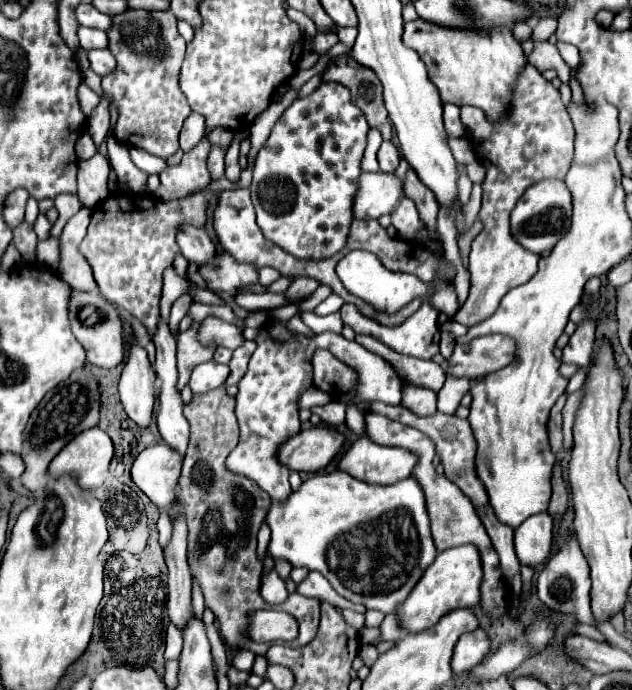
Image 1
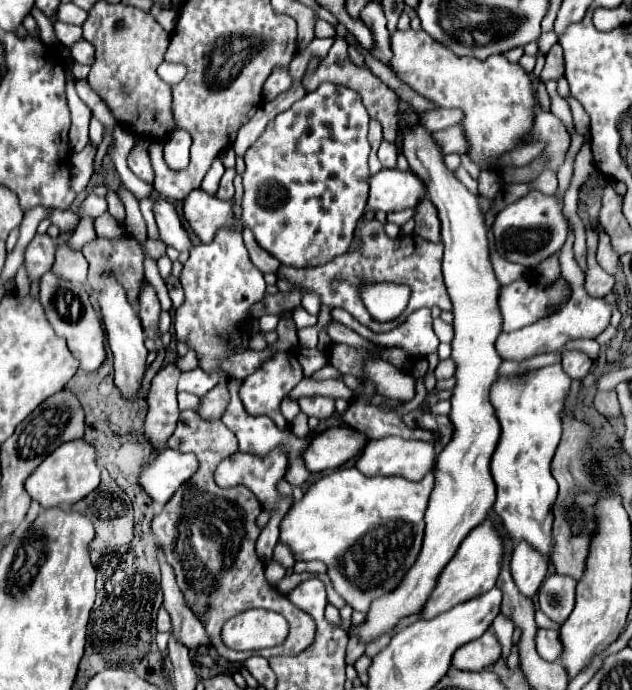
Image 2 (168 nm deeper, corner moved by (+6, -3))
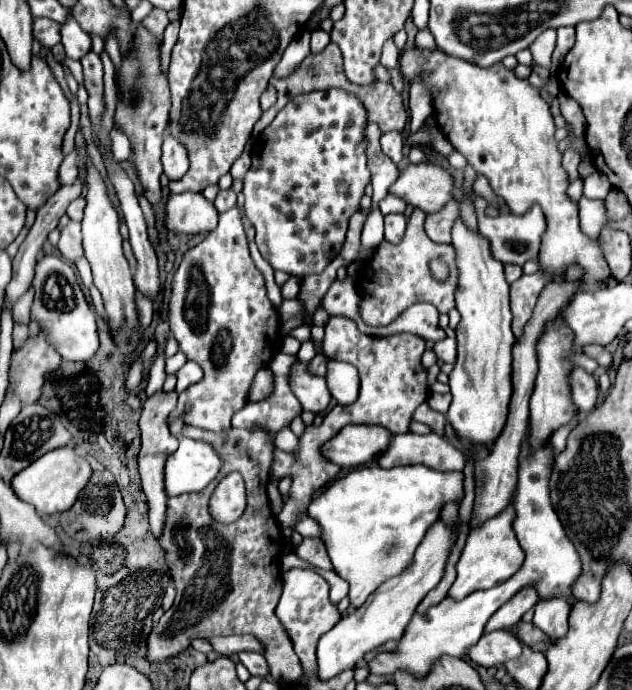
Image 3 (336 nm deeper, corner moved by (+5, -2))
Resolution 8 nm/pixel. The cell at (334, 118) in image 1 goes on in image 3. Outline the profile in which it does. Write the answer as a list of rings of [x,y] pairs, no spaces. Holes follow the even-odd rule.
[[[323,89],[323,91],[311,91],[311,93],[303,93],[299,97],[295,97],[291,103],[287,103],[279,113],[277,117],[273,119],[273,123],[255,139],[253,143],[253,163],[245,175],[245,181],[243,181],[243,195],[245,195],[245,217],[253,223],[257,235],[255,235],[255,243],[261,251],[261,255],[271,263],[273,269],[279,269],[279,271],[285,271],[289,275],[295,275],[295,277],[305,277],[305,275],[311,275],[311,273],[321,273],[327,263],[331,263],[343,249],[343,243],[345,243],[345,235],[347,235],[347,227],[349,227],[349,219],[351,215],[355,215],[359,211],[359,203],[361,203],[361,197],[365,193],[365,187],[371,183],[371,173],[367,169],[367,155],[365,155],[365,149],[367,149],[367,137],[365,137],[365,129],[367,129],[367,109],[365,105],[349,91],[345,89]]]

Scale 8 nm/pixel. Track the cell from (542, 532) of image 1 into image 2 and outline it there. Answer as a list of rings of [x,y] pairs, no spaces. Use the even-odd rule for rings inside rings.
[[[518,542],[512,552],[510,572],[512,572],[512,578],[514,578],[520,594],[526,598],[534,598],[546,578],[548,564],[540,552],[530,548],[530,544]]]

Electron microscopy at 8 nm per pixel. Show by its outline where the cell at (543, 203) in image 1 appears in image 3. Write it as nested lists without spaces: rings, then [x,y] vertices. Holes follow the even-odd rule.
[[[479,201],[475,205],[477,205],[477,215],[479,215],[479,233],[489,239],[491,253],[497,261],[523,265],[525,261],[535,259],[539,255],[541,237],[547,229],[547,221],[545,221],[545,215],[543,215],[539,205],[533,205],[525,215],[513,215],[513,213],[505,215],[503,213],[497,217],[487,217],[485,213],[479,213]]]

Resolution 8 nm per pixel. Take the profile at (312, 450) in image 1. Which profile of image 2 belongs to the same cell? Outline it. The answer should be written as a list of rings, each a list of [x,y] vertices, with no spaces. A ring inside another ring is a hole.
[[[334,426],[318,432],[304,452],[304,462],[310,472],[336,470],[346,462],[358,458],[368,438],[348,426]]]

